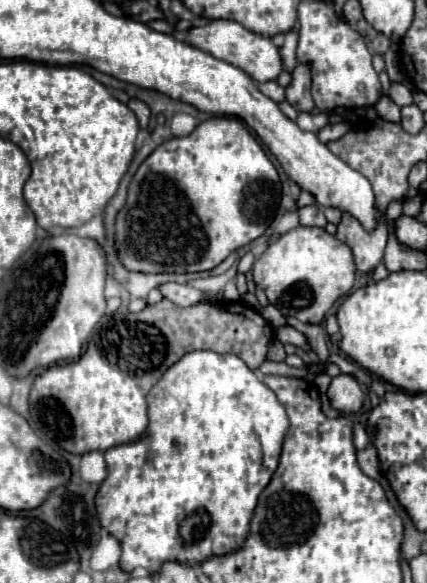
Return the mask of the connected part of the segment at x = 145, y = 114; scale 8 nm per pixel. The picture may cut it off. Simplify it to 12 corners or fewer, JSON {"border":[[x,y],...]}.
{"border":[[131,98],[127,106],[135,112],[139,124],[147,128],[147,104]]}

